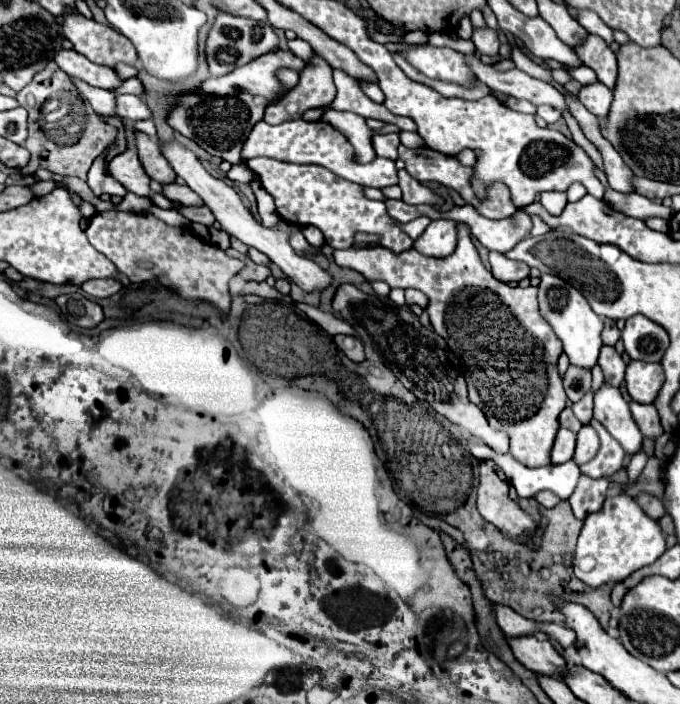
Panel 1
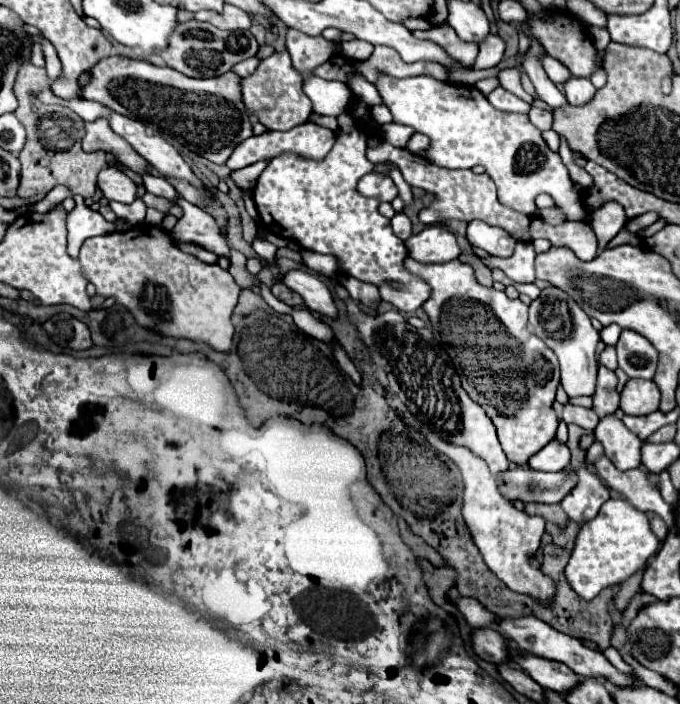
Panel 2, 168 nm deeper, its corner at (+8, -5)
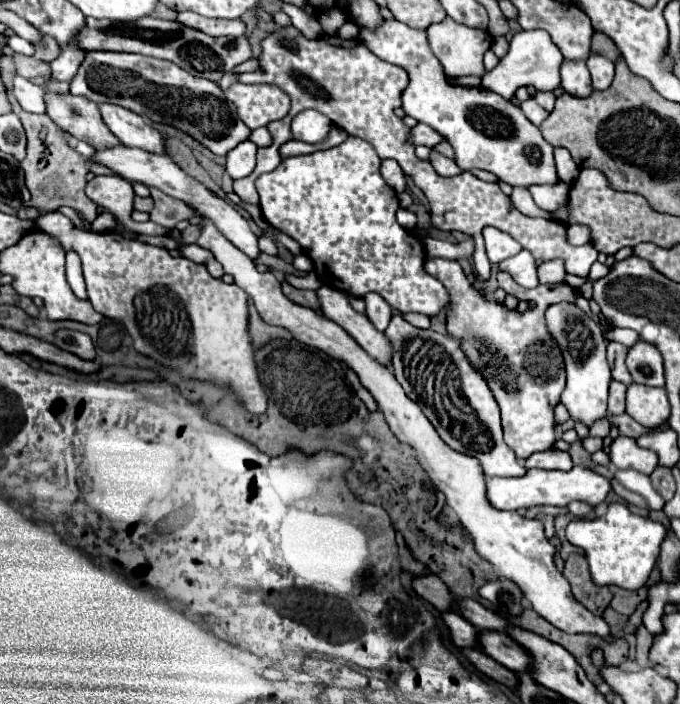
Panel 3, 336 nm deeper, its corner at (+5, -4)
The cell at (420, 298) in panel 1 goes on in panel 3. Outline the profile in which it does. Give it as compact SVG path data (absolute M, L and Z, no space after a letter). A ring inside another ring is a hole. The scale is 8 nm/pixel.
M348 137L342 145L316 151L312 155L286 157L274 171L264 173L256 179L260 195L260 209L264 219L282 233L288 233L300 243L304 253L314 261L318 279L326 285L326 273L332 277L330 283L338 283L342 291L364 297L366 293L378 293L396 311L416 311L428 317L438 315L450 303L446 287L424 271L426 251L422 241L396 221L398 197L380 175L380 157L374 147L358 137Z

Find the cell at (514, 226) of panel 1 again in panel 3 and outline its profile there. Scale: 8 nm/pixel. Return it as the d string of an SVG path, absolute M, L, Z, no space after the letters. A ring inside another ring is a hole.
M494 227L484 229L484 241L486 241L486 255L492 265L498 265L500 261L514 257L522 251L522 247L516 239L512 239L508 233L502 233Z

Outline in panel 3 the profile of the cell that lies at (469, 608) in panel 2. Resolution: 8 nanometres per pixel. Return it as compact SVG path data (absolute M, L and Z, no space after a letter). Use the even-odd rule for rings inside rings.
M420 575L412 579L412 589L432 603L438 611L450 611L450 591L446 591L446 585L436 579L436 575Z

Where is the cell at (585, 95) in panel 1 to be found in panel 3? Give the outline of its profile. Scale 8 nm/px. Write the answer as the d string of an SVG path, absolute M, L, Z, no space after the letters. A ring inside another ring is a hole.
M564 59L560 65L560 79L564 91L574 97L588 97L592 93L590 73L582 59Z

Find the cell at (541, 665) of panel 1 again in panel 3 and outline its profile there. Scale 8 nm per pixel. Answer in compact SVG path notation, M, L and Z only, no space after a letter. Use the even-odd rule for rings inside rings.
M444 611L442 613L442 619L450 631L450 641L456 645L456 647L478 647L478 639L474 641L474 627L470 627L470 623L466 623L460 615L454 615L452 611Z

